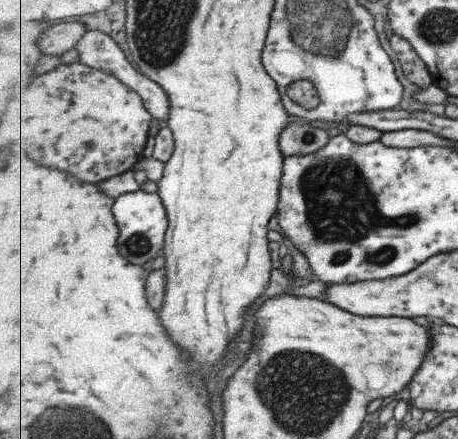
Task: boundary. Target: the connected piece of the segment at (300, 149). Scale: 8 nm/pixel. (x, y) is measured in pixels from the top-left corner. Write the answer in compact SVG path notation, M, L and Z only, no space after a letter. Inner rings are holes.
M289 123L281 137L281 151L285 156L306 156L322 150L331 139L328 131L319 129L314 123Z

